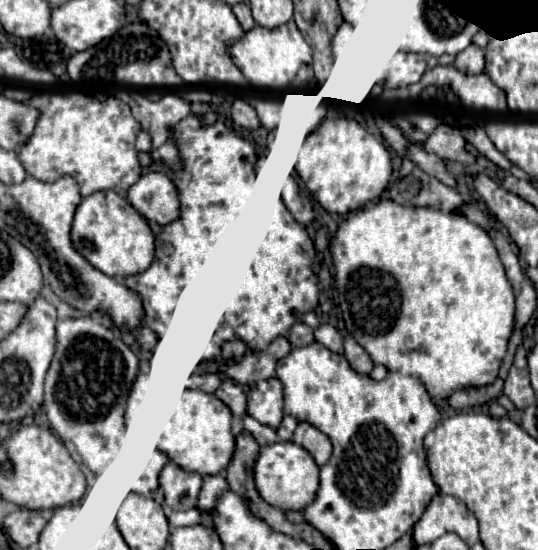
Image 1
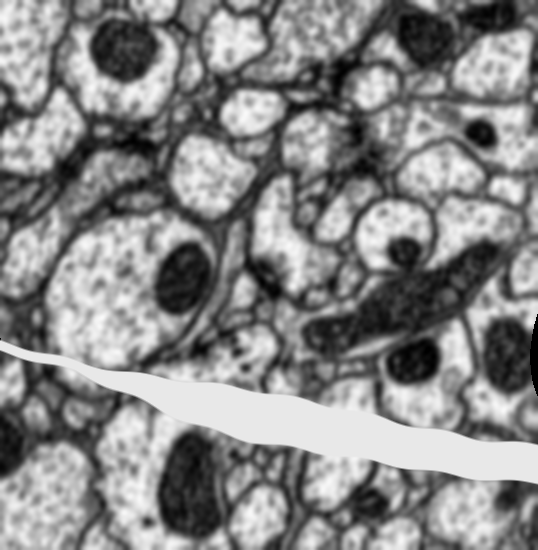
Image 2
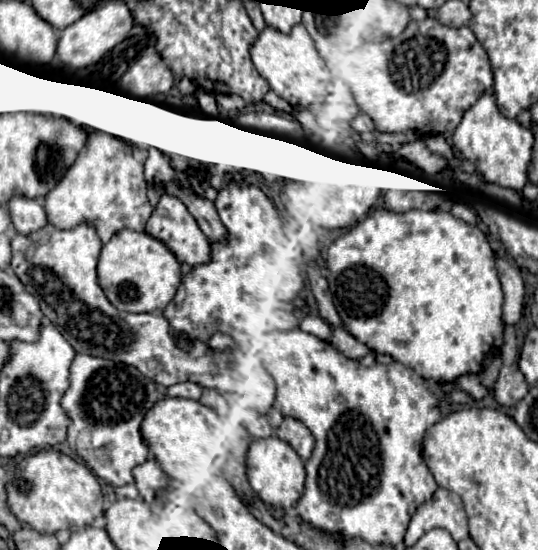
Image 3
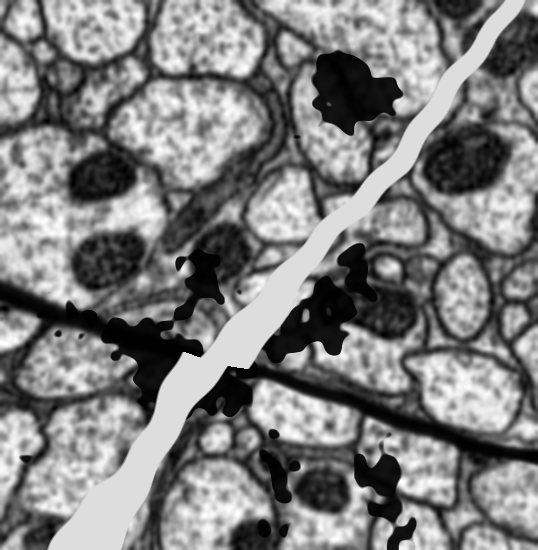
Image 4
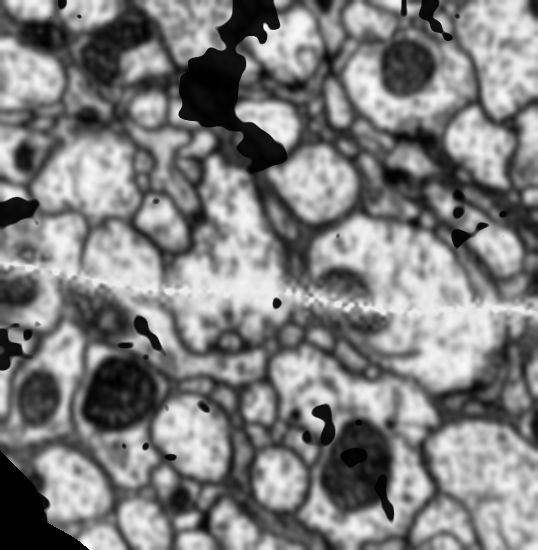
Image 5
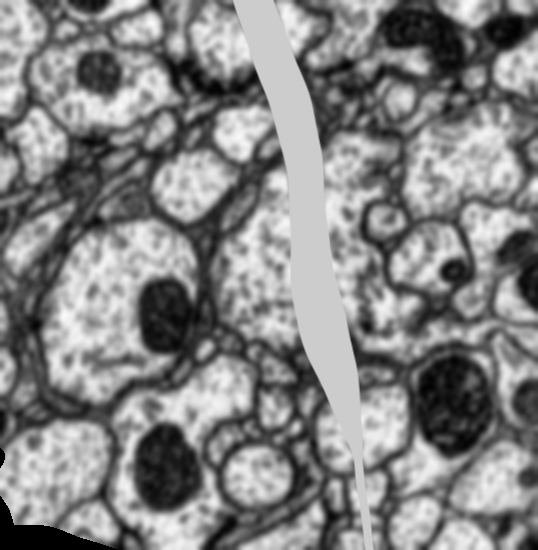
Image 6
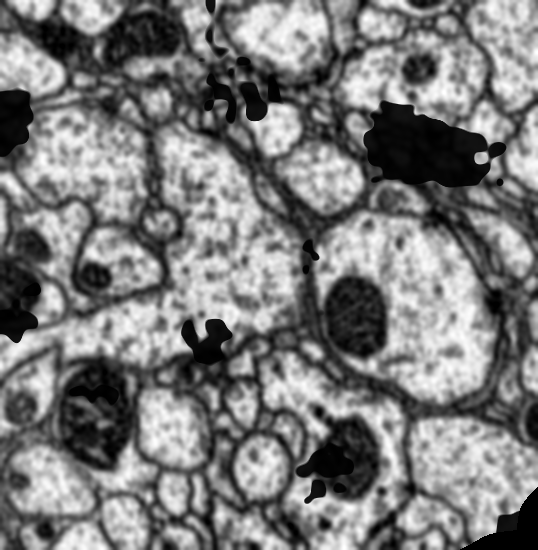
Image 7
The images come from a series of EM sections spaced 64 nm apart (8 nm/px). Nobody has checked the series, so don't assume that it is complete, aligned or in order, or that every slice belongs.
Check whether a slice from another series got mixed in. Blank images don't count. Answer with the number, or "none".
4

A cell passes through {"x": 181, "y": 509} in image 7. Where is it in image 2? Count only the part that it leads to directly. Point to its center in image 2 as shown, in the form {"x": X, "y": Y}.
{"x": 384, "y": 495}

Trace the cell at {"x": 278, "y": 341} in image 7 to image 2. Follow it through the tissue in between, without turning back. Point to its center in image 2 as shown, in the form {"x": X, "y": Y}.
{"x": 263, "y": 311}

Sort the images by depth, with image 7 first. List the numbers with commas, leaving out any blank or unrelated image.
7, 6, 1, 5, 3, 2

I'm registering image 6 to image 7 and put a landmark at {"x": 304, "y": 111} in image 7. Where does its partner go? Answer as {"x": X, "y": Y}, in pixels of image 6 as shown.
{"x": 213, "y": 116}

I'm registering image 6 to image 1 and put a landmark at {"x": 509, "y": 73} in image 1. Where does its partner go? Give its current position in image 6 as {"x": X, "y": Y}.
{"x": 27, "y": 44}

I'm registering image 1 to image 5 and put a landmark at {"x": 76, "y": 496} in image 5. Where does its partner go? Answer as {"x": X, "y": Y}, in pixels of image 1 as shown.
{"x": 50, "y": 482}

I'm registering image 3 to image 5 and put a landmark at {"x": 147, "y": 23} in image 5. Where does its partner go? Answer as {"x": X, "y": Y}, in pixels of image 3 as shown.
{"x": 152, "y": 34}

